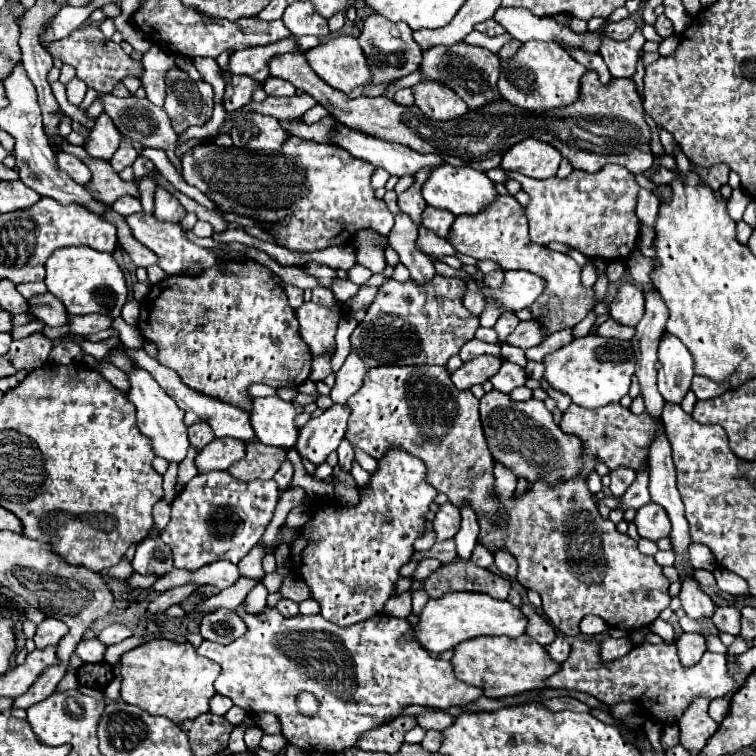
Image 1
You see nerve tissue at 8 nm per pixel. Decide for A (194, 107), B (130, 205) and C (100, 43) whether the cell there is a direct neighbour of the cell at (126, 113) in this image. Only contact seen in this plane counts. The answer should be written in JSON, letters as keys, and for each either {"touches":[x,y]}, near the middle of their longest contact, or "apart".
{"A":{"touches":[170,120]},"B":"apart","C":{"touches":[104,93]}}

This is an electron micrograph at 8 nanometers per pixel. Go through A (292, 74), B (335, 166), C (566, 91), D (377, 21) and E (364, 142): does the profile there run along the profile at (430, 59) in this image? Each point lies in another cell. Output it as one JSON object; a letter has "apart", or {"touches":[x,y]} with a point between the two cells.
{"A":{"touches":[485,103]},"B":"apart","C":{"touches":[497,80]},"D":{"touches":[421,60]},"E":"apart"}

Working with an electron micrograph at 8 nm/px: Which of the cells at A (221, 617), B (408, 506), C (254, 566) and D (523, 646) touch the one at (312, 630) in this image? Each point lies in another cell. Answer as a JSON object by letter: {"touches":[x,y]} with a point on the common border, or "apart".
{"A":{"touches":[237,638]},"B":{"touches":[351,624]},"C":"apart","D":{"touches":[464,681]}}

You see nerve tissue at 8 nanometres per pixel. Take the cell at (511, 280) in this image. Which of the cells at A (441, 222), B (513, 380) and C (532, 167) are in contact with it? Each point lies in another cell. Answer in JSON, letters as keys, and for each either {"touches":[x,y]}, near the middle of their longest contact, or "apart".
{"A":"apart","B":"apart","C":"apart"}

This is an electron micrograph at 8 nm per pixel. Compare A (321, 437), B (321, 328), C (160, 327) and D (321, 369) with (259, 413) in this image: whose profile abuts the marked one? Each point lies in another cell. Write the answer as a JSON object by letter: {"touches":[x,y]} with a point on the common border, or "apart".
{"A":{"touches":[297,437]},"B":"apart","C":{"touches":[252,405]},"D":"apart"}

